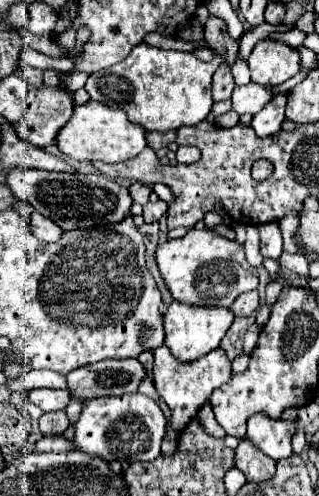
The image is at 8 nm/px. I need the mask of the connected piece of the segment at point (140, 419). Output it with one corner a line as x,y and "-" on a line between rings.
134,392
122,396
104,396
86,400
80,420
76,422
76,446
82,452
100,456
108,462
146,462
160,456
160,444
166,434
166,416
160,410
158,402

